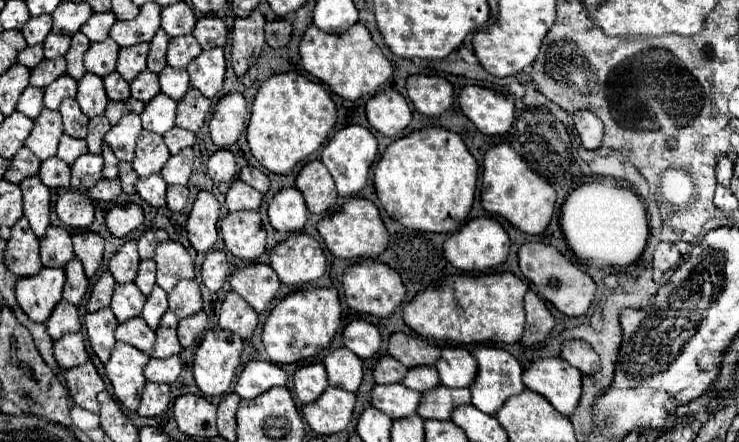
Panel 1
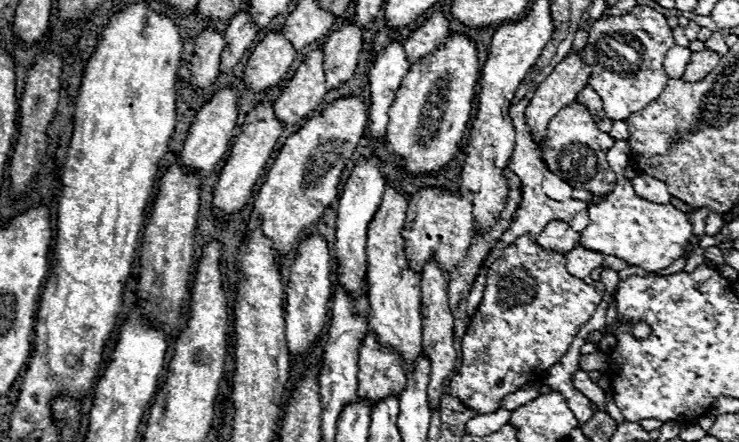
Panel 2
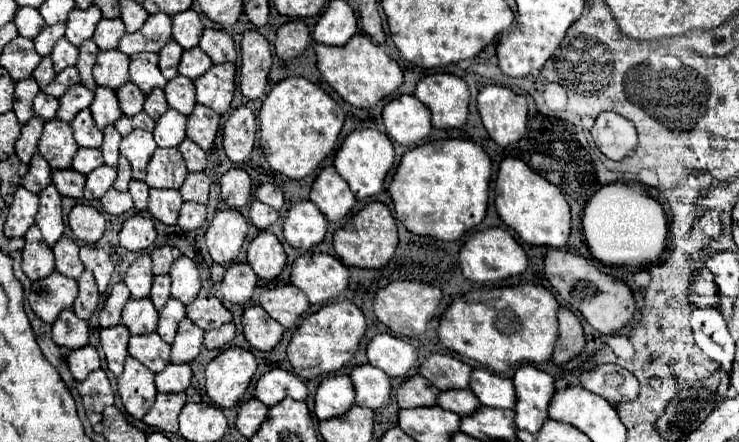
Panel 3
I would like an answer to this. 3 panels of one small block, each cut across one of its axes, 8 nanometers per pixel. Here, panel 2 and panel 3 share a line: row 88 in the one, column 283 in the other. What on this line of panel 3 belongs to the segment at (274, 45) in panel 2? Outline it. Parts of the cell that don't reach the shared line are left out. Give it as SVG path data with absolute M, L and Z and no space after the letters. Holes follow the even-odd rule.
M262 230L248 244L248 264L252 266L258 278L264 278L264 280L276 278L286 266L286 254L280 240L272 232Z

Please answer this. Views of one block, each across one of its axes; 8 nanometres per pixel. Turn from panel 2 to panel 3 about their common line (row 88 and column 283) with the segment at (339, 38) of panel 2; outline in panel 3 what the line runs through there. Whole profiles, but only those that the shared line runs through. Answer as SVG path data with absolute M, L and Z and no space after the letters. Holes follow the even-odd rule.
M250 304L242 314L242 334L252 348L268 352L280 342L284 328L276 324L260 304Z

